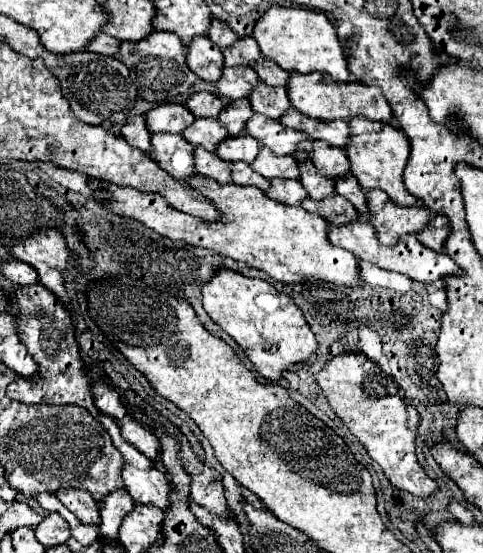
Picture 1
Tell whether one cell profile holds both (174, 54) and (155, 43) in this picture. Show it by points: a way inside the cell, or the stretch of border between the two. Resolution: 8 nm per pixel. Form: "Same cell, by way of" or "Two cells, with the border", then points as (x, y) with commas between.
Same cell, by way of (169, 54)

